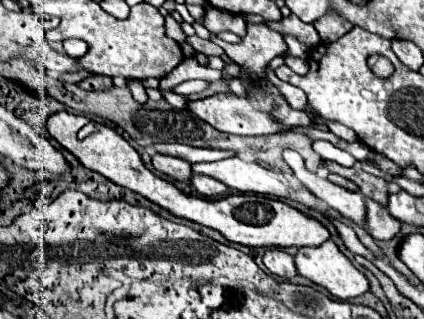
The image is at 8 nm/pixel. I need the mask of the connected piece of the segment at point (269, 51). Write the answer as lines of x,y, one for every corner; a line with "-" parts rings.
247,24
247,34
243,44
227,44
219,36
211,38
217,46
225,50
225,54
239,64
243,70
255,72
265,80
265,66
279,54
287,52
287,44
283,36
271,30
265,24

